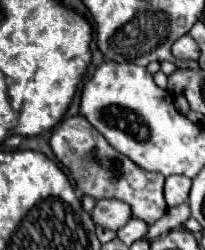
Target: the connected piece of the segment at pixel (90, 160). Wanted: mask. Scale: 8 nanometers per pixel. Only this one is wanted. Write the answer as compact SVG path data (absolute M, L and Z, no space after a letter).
M80 114L62 120L52 130L50 148L52 148L54 156L60 160L60 164L70 172L70 176L76 182L76 188L82 194L92 196L94 200L102 200L102 198L122 200L130 206L132 218L140 218L146 224L154 224L156 220L160 220L164 216L164 212L168 208L164 202L164 194L162 194L164 176L136 166L128 156L114 150L106 142L106 138L102 134L98 134L98 130L94 130L86 122L86 118L82 118Z

